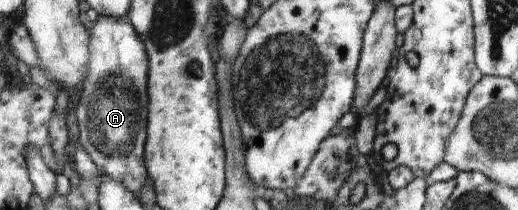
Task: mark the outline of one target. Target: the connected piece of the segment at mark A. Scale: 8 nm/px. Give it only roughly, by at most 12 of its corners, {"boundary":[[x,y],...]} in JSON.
{"boundary":[[129,18],[91,29],[83,146],[140,194],[151,59]]}

